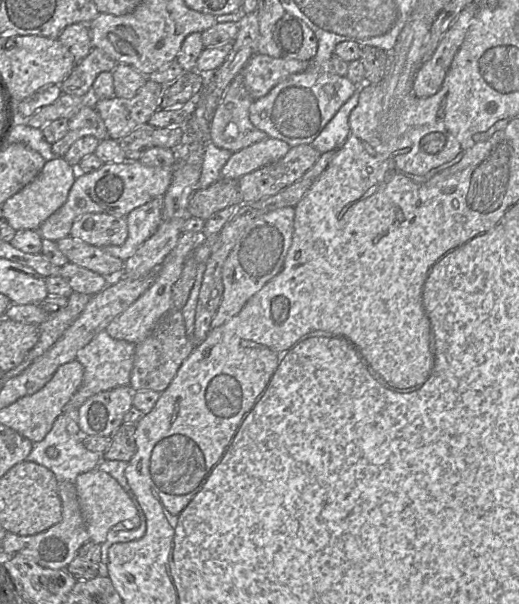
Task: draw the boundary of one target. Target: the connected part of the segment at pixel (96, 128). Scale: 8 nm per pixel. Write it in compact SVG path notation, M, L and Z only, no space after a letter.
M92 104L83 106L75 116L69 119L67 134L52 144L52 151L57 156L64 157L69 148L85 136L93 136L100 141L109 138L105 123Z

